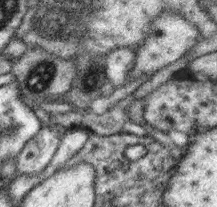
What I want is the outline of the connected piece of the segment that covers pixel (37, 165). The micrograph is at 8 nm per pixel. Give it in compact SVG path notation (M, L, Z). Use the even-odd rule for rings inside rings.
M50 122L53 123L53 128L43 126L16 156L16 171L19 171L20 175L39 173L56 154L61 143L61 134L58 132L58 124Z

